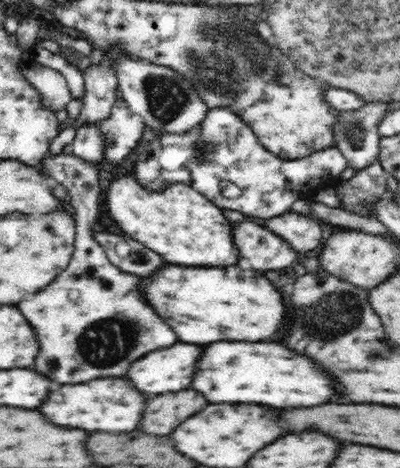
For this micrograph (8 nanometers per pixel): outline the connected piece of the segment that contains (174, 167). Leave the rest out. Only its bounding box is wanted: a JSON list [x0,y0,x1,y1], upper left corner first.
[129,106,349,223]

